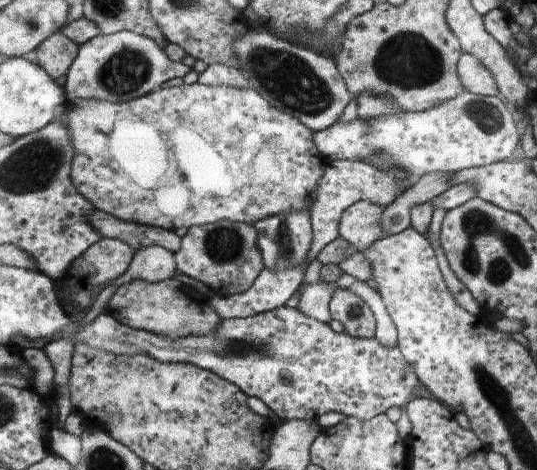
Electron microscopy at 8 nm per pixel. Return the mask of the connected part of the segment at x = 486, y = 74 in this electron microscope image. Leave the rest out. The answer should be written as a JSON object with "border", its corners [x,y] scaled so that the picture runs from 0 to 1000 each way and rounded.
{"border":[[[864,115],[855,128],[853,155],[862,187],[894,204],[931,204],[912,151],[883,117]]]}

